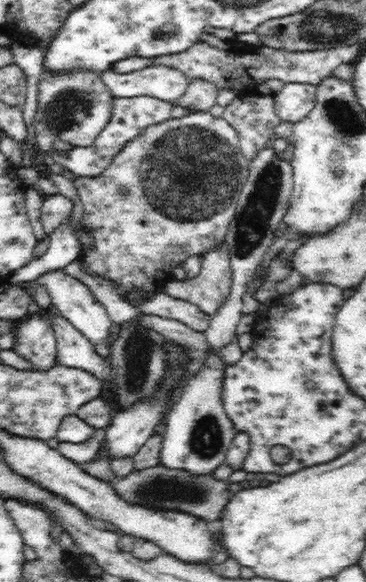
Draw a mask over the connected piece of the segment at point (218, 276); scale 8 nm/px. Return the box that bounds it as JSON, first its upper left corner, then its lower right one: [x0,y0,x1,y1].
[163,243,232,315]

